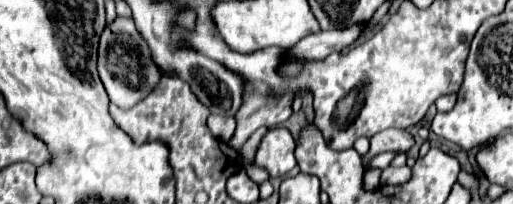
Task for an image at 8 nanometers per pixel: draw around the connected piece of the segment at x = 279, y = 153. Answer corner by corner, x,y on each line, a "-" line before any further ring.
278,126
270,128
268,134
262,138
256,156
246,160
246,166
258,166
268,170
270,178
282,178
296,166
294,158
294,138
288,128

